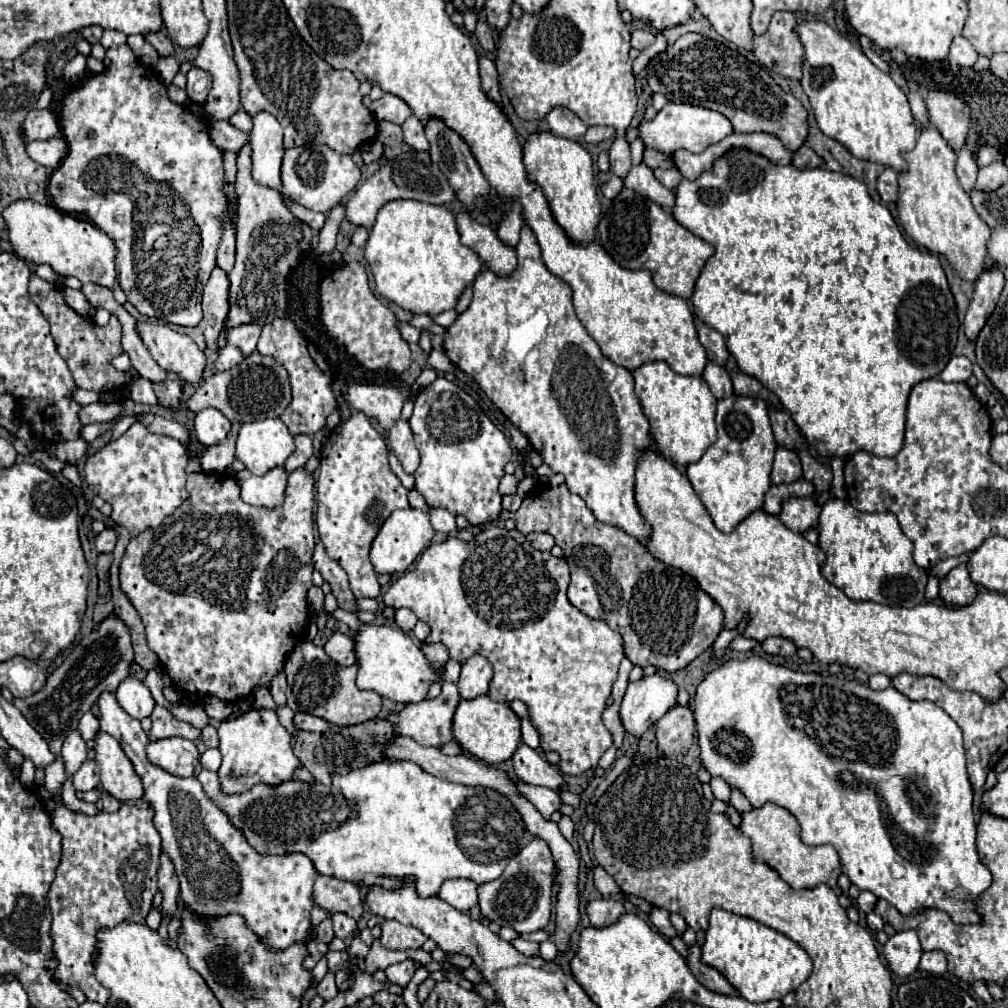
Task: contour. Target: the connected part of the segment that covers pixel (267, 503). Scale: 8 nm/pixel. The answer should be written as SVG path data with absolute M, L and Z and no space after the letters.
M272 468L264 476L254 476L248 470L236 474L236 480L242 488L242 500L252 506L276 508L284 502L284 490L288 474L284 468Z

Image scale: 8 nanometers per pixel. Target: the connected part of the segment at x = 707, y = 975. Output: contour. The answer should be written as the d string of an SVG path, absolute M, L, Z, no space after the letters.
M694 944L694 946L688 948L688 966L690 966L694 978L702 986L706 986L708 990L718 992L718 994L726 994L726 996L736 994L736 990L732 988L732 984L716 968L710 968L708 964L704 964L700 960L700 946L698 944Z

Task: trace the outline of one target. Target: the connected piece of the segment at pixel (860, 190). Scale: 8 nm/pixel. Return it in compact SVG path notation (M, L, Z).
M744 148L728 150L724 156L716 158L712 168L704 170L704 174L700 174L700 178L696 180L682 178L680 186L676 188L676 202L672 208L672 216L694 236L710 242L716 250L714 256L708 258L696 282L692 296L694 314L706 326L718 330L726 338L726 346L744 374L758 378L768 390L772 390L780 398L784 408L792 414L792 420L806 436L808 444L814 446L822 456L848 458L858 450L868 450L876 456L896 456L904 442L906 402L912 386L918 384L920 380L938 376L952 358L956 346L956 334L958 334L956 304L948 288L940 260L932 254L920 252L918 248L910 246L904 240L890 210L870 198L868 186L864 182L840 172L830 172L826 168L800 170L792 164L776 166L768 162L768 158Z

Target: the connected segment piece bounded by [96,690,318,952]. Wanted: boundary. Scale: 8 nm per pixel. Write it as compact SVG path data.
M104 692L100 694L96 702L100 710L100 730L106 734L114 736L130 762L134 764L136 774L144 782L144 798L150 808L156 812L154 816L154 826L162 836L162 850L168 854L172 860L178 880L180 880L180 898L184 898L184 906L196 914L196 918L218 918L224 914L240 914L246 920L246 926L264 942L264 946L272 948L274 952L286 950L288 946L296 942L306 942L308 930L310 930L310 910L314 908L314 898L312 898L312 886L314 880L318 878L318 870L312 866L312 860L306 854L260 854L256 852L244 834L232 826L228 814L224 814L212 798L206 796L204 788L200 786L196 776L190 778L178 778L146 758L146 744L148 736L140 726L140 720L128 716L120 704L116 702L114 692Z

